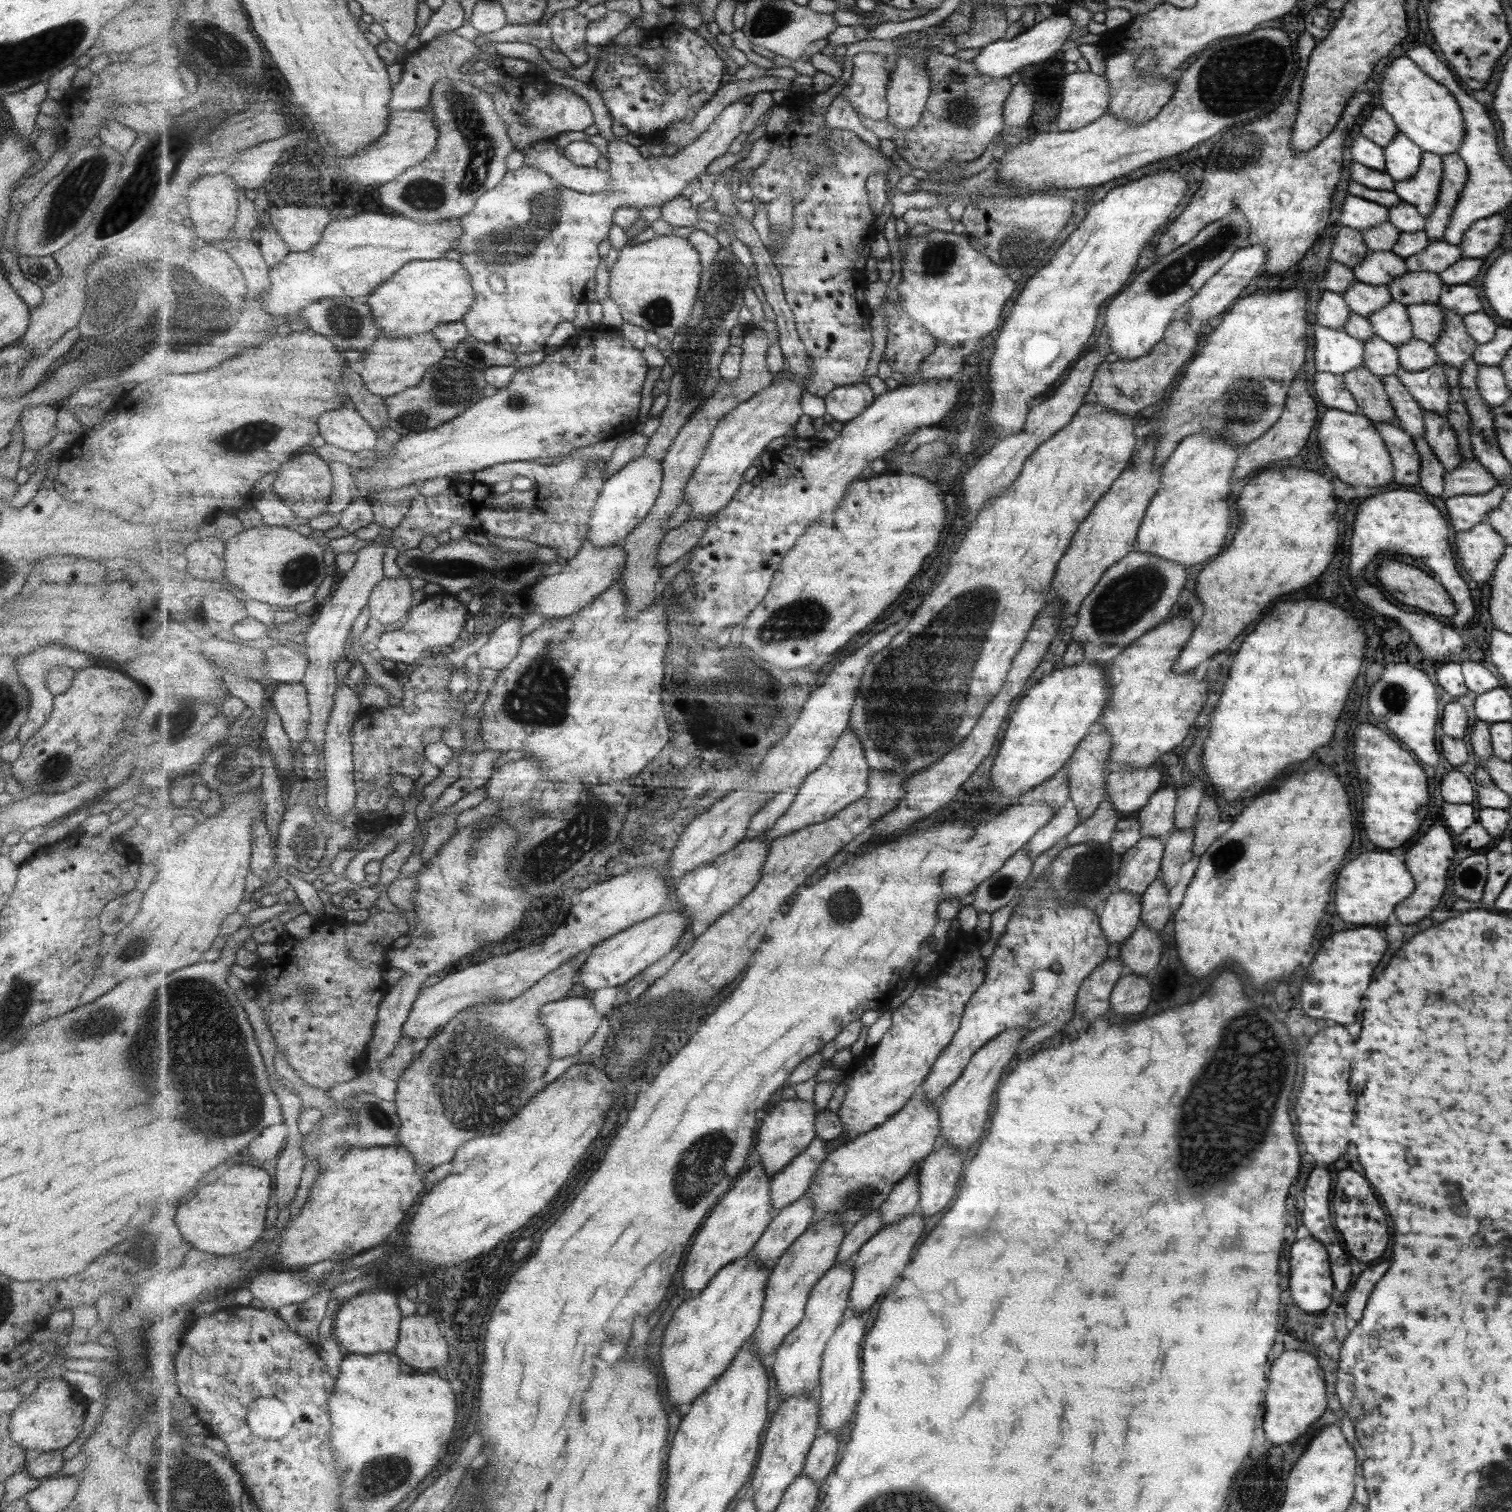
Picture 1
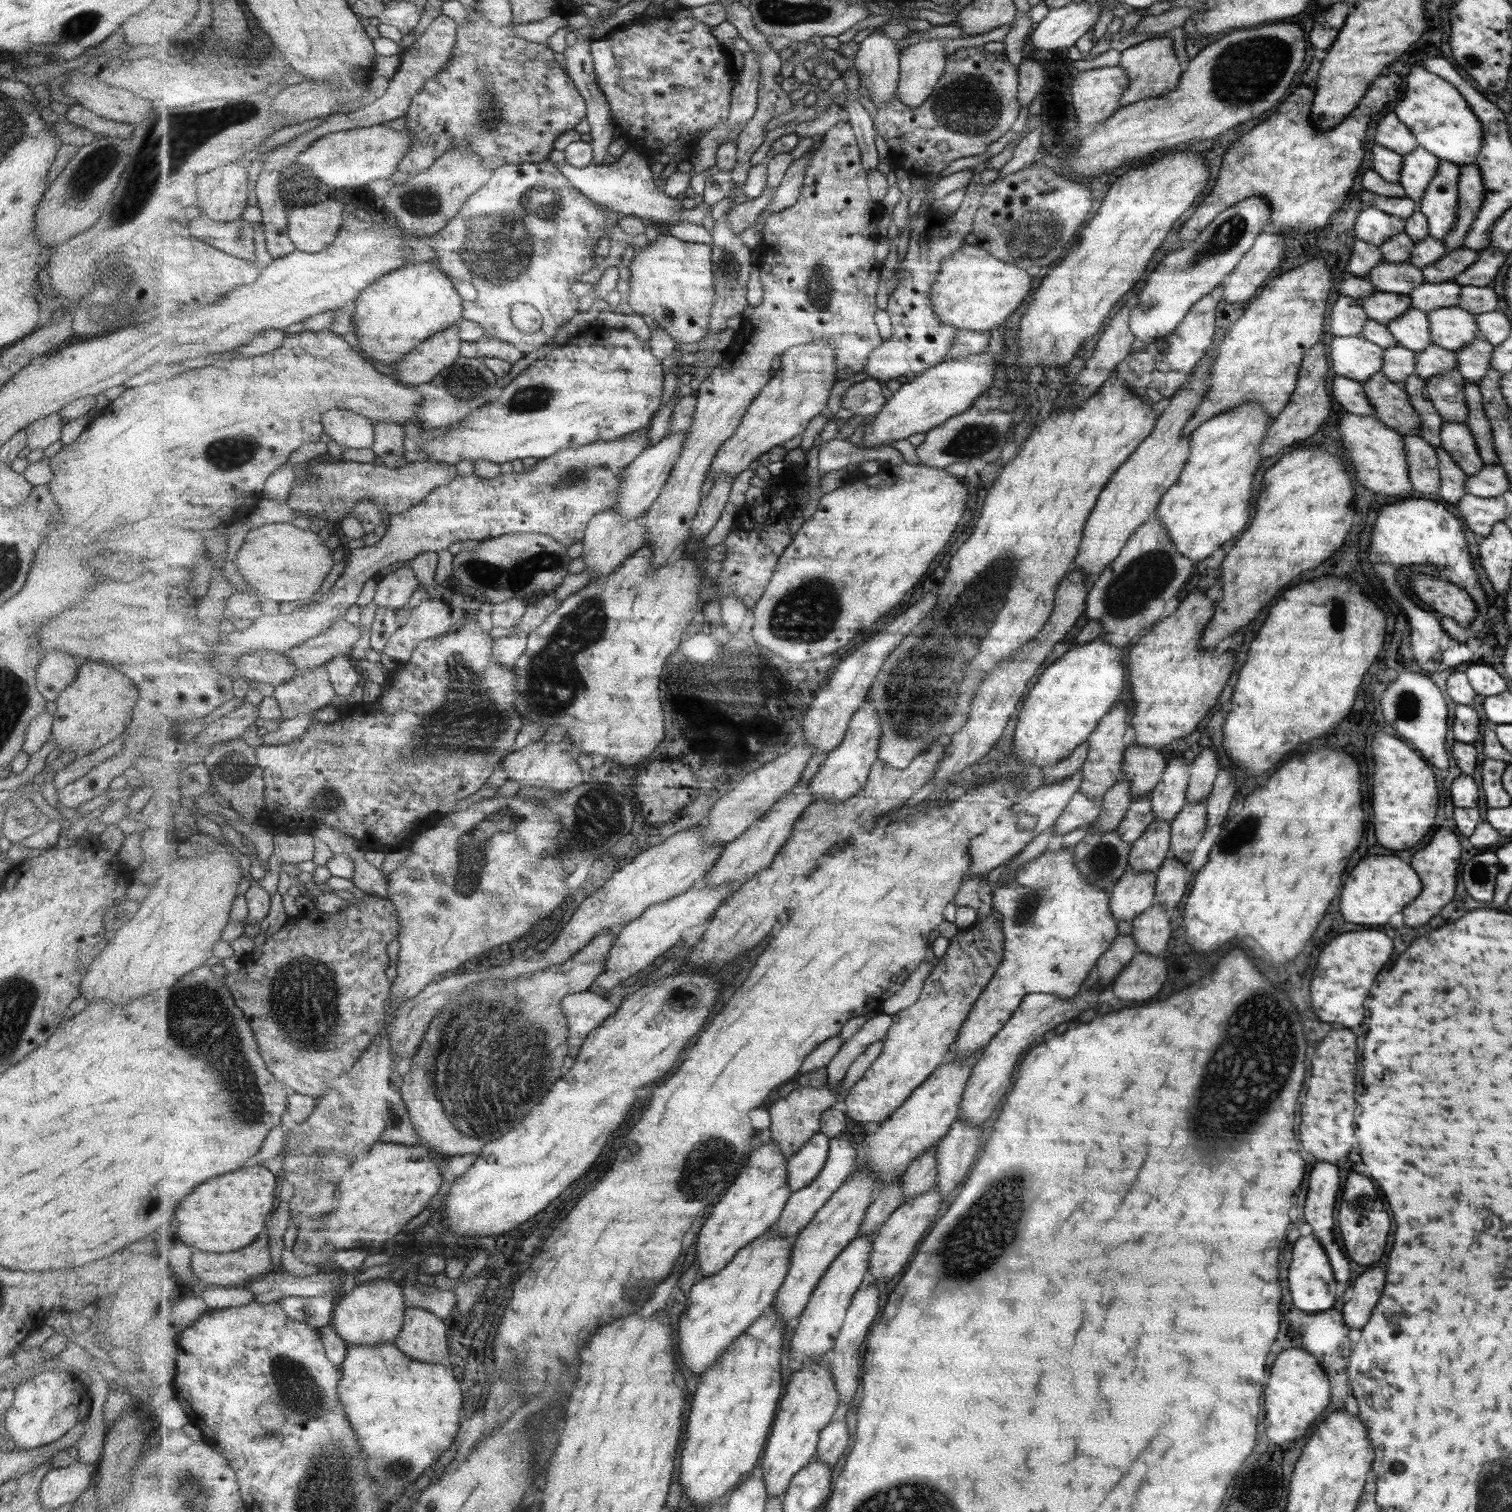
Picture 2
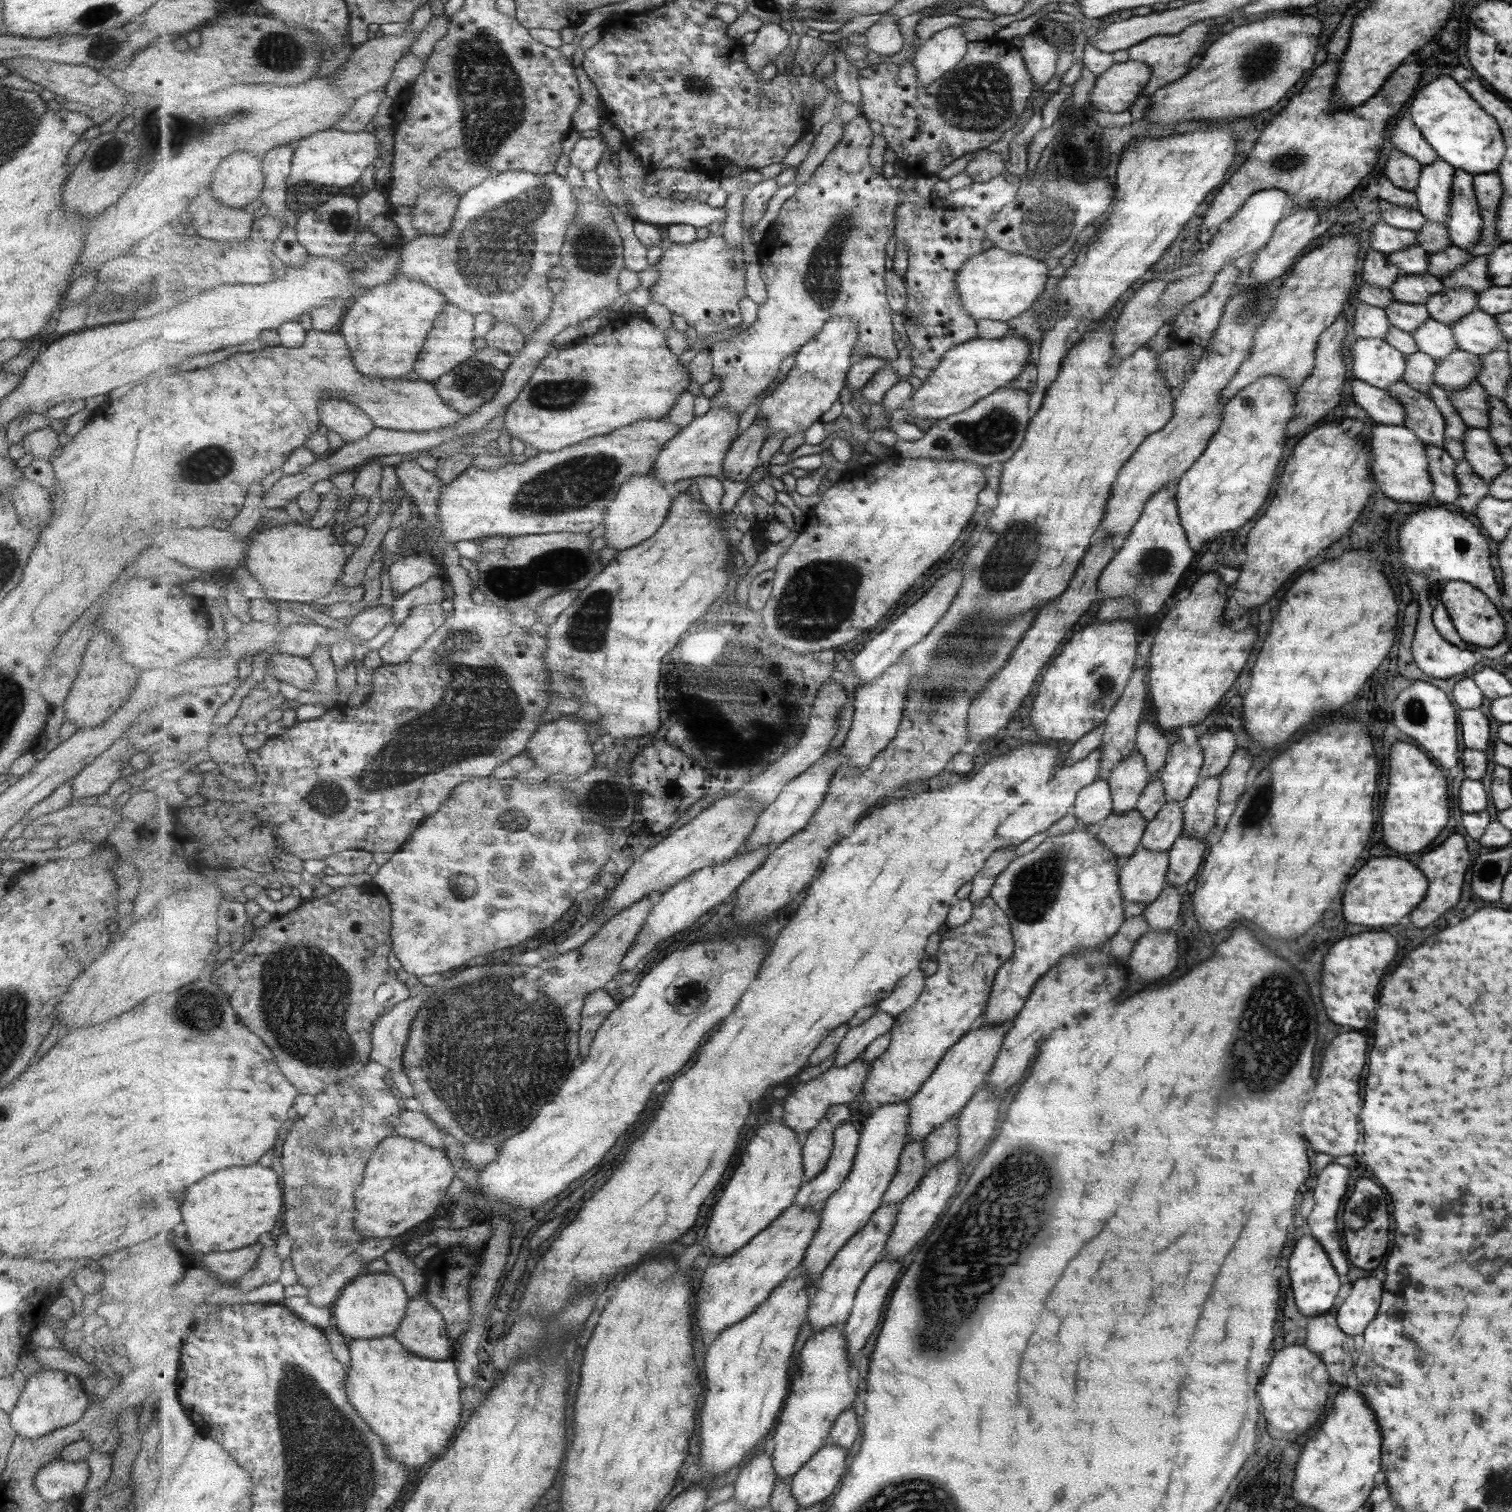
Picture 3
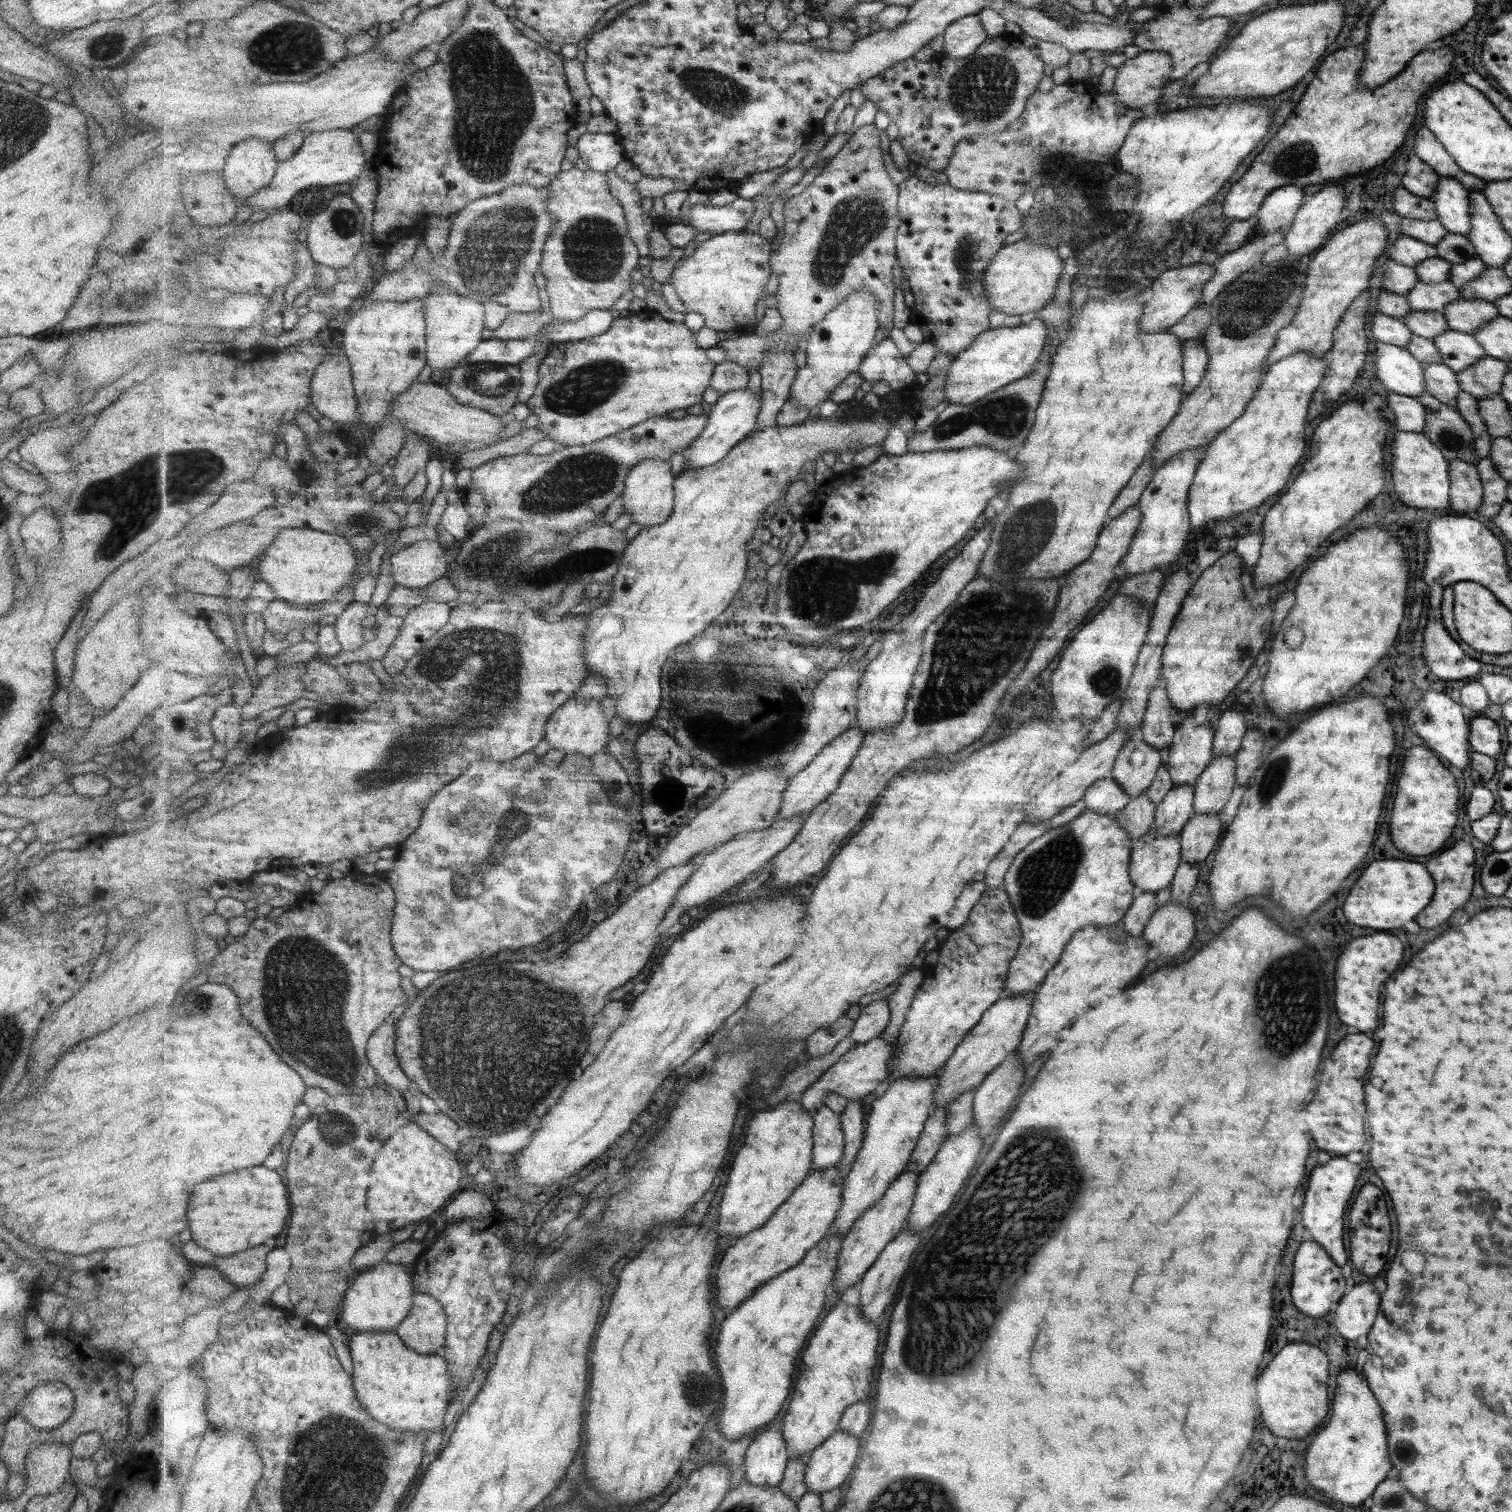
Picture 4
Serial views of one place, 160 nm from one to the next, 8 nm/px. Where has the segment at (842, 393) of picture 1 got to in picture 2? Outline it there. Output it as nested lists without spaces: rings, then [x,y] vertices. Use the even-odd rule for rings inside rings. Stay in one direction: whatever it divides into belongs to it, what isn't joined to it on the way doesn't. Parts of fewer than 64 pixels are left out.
[[[880,379],[863,380],[853,383],[841,398],[841,407],[850,409],[863,417],[878,414],[886,405],[885,392]]]

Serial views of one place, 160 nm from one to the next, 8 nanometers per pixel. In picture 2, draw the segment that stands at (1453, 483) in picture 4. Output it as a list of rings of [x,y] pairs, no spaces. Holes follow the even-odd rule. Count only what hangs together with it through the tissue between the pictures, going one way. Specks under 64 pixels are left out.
[[[1402,436],[1408,458],[1413,492],[1438,495],[1440,490],[1440,466],[1435,447],[1419,436]]]

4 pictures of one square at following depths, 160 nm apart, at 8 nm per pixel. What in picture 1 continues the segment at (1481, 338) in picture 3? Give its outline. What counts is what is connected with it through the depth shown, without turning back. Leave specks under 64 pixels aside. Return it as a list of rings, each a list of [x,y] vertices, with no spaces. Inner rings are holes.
[[[1410,304],[1407,306],[1408,319],[1412,324],[1411,334],[1414,339],[1433,344],[1439,339],[1444,328],[1442,307],[1432,304]]]

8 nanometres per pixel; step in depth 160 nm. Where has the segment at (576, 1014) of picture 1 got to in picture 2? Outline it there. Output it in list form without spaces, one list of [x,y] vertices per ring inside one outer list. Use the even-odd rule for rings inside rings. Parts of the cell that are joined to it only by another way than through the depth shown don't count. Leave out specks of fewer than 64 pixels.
[[[589,991],[567,996],[563,1000],[563,1010],[569,1022],[571,1058],[578,1058],[591,1032],[602,1026],[616,1011],[609,1000]]]

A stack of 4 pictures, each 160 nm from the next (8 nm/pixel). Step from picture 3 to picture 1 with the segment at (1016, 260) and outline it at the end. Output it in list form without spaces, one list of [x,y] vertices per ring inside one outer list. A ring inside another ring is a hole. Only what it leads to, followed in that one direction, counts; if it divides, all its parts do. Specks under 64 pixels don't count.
[[[932,229],[928,234],[920,237],[908,235],[906,242],[906,256],[901,262],[903,281],[897,291],[899,301],[904,304],[911,318],[920,322],[932,335],[935,335],[938,344],[947,344],[947,348],[957,348],[964,340],[975,340],[995,330],[1001,316],[1001,308],[1015,290],[1015,280],[1006,273],[1006,270],[992,263],[987,255],[976,251],[962,234]]]

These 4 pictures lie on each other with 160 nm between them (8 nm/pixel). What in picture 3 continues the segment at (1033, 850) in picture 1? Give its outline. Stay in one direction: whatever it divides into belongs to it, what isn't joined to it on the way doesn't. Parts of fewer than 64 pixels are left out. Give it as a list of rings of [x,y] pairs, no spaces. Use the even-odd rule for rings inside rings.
[[[1097,779],[1078,790],[1078,796],[1070,812],[1083,826],[1094,824],[1111,814],[1112,798],[1106,779]]]

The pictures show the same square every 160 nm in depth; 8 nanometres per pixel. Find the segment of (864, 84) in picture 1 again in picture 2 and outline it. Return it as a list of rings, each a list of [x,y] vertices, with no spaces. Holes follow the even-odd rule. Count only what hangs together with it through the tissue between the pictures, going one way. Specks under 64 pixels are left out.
[[[875,29],[869,37],[863,37],[859,44],[854,67],[858,71],[860,84],[869,87],[875,101],[889,102],[898,92],[901,51],[895,43]]]

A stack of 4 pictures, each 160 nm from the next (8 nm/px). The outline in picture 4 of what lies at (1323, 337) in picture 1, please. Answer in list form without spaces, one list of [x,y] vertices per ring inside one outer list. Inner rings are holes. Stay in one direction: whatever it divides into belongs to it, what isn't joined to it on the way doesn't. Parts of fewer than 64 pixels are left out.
[[[1377,342],[1375,374],[1388,392],[1408,397],[1426,392],[1423,364],[1404,347]]]

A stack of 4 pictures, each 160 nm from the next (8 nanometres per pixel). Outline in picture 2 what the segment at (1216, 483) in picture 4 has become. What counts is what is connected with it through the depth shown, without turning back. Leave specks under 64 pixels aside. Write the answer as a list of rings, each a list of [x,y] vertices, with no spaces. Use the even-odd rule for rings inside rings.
[[[1245,403],[1244,405],[1230,408],[1225,412],[1216,414],[1202,422],[1190,434],[1192,446],[1190,456],[1178,480],[1167,489],[1156,507],[1155,518],[1167,530],[1175,550],[1185,555],[1189,560],[1197,562],[1207,558],[1213,550],[1217,550],[1223,542],[1231,540],[1239,534],[1247,520],[1249,520],[1249,506],[1251,506],[1251,484],[1255,472],[1261,464],[1259,445],[1270,425],[1270,416],[1262,409],[1259,403]]]

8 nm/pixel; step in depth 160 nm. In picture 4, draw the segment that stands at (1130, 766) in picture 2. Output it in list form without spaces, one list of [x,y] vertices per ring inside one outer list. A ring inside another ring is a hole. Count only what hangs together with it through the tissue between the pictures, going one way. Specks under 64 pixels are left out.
[[[1160,678],[1155,690],[1150,692],[1150,700],[1147,701],[1143,713],[1143,722],[1139,726],[1143,742],[1157,750],[1168,747],[1172,743],[1171,736],[1174,736],[1175,726],[1169,710],[1171,710],[1171,702],[1166,690],[1166,682]]]

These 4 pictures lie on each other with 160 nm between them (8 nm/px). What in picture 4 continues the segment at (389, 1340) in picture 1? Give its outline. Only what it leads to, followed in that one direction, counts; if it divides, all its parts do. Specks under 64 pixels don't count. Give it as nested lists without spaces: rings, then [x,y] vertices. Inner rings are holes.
[[[381,1262],[373,1266],[372,1271],[358,1274],[352,1281],[344,1298],[341,1320],[355,1333],[395,1332],[396,1328],[410,1317],[416,1293],[414,1278],[405,1266]]]

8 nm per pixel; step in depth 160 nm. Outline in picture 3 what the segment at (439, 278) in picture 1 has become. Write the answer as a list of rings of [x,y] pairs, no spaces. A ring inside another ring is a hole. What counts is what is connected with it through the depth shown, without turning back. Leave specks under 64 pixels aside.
[[[398,275],[389,284],[367,290],[354,300],[339,332],[346,338],[357,370],[374,378],[401,379],[415,370],[436,318],[449,303],[446,295],[436,288]]]

